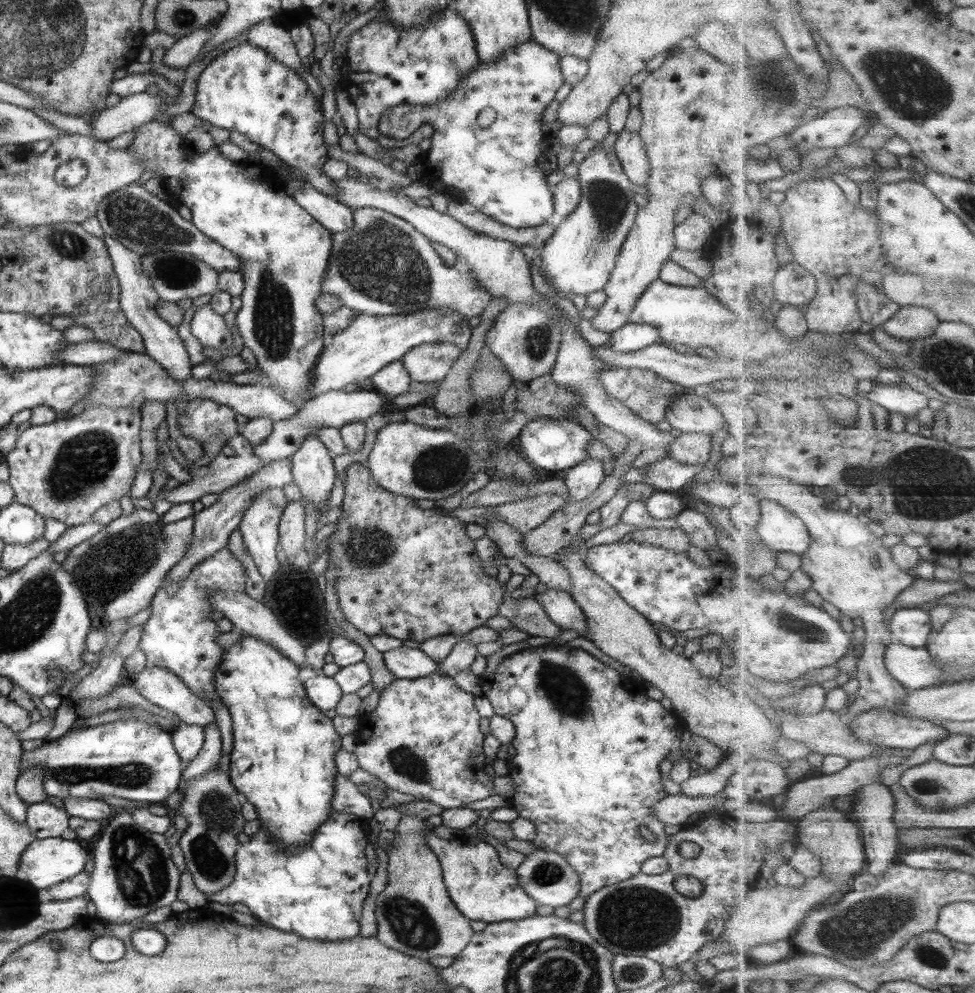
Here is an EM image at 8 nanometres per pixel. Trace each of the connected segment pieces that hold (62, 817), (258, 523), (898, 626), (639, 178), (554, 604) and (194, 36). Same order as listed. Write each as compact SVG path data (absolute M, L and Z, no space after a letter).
M46 800L27 806L25 823L37 839L56 838L69 827L69 818L62 806L55 806Z
M267 488L254 497L253 504L242 517L238 530L242 533L246 550L251 554L252 560L259 573L270 583L276 573L281 569L281 564L276 559L276 544L279 542L279 522L284 507L289 503L281 488Z
M902 607L891 621L891 628L899 642L915 648L925 648L929 647L934 622L928 610Z
M626 129L620 130L614 150L630 183L644 187L651 166L641 136Z
M547 589L543 594L534 596L543 610L548 614L554 624L560 626L562 631L574 630L578 637L586 638L586 620L582 612L565 591L556 591L556 589Z
M214 21L179 38L170 49L166 50L162 62L175 69L186 69L190 63L197 60L204 45L209 41L213 28L215 28Z

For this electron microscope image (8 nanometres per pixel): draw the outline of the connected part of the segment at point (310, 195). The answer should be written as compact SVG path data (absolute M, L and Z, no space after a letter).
M310 184L301 190L300 188L296 190L293 197L306 212L309 212L332 233L344 232L354 226L352 208L318 192Z

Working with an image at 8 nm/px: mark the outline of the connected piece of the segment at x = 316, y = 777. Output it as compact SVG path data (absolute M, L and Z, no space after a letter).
M241 635L239 644L224 649L224 657L214 679L215 689L232 716L234 741L229 753L229 777L236 790L254 805L261 824L259 830L267 832L278 844L304 844L312 840L315 830L333 812L337 779L335 756L341 749L343 737L334 730L332 720L308 700L298 678L299 667L270 644L250 635Z

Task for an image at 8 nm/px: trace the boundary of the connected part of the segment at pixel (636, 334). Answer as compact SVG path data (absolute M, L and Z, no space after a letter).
M628 322L610 335L608 345L620 352L636 352L652 345L662 344L658 329L651 324Z

